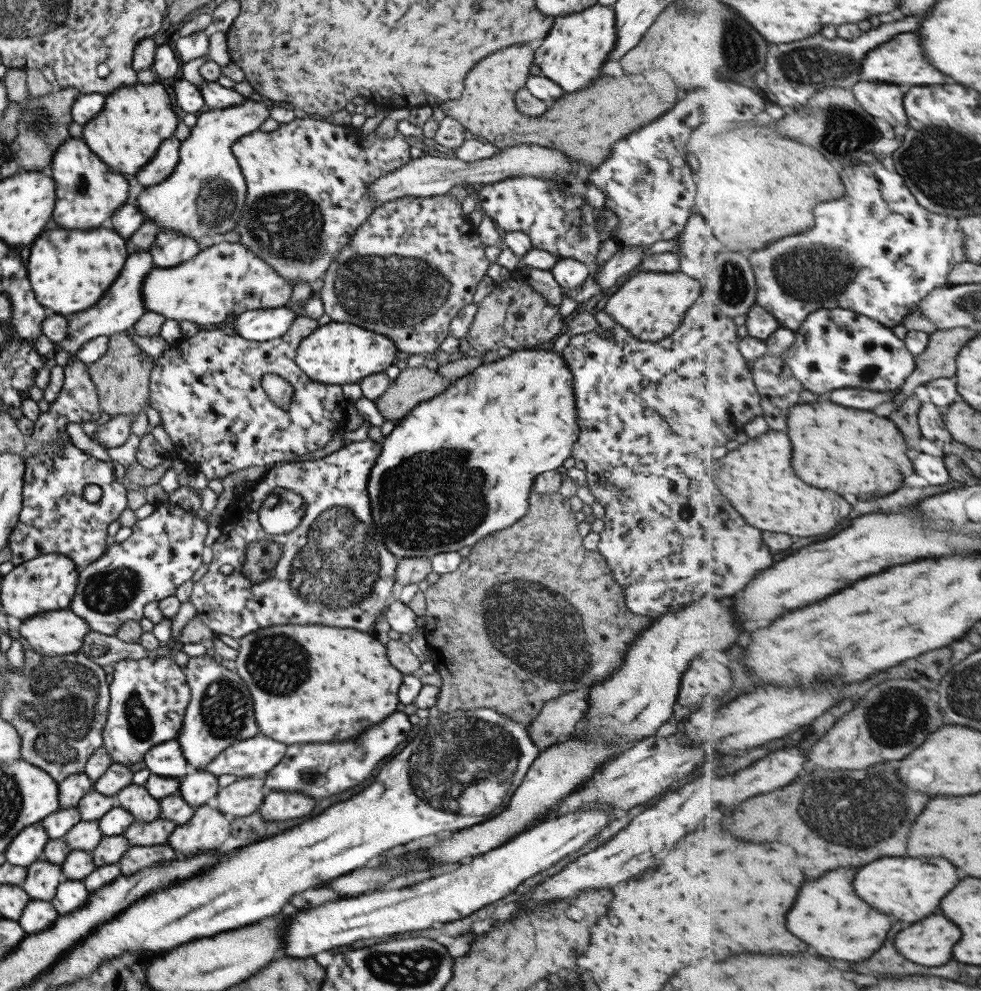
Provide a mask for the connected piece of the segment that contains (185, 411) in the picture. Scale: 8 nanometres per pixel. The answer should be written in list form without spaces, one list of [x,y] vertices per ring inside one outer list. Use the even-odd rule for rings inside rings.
[[[295,316],[289,329],[276,339],[263,342],[245,340],[235,334],[235,330],[223,327],[197,331],[193,336],[182,338],[174,346],[169,346],[153,360],[149,372],[148,405],[160,414],[159,425],[172,441],[174,454],[181,462],[195,464],[207,480],[225,478],[235,470],[249,466],[265,466],[281,460],[320,450],[331,440],[338,429],[345,426],[345,409],[351,402],[341,395],[339,385],[326,385],[311,380],[295,364],[298,344],[317,328],[317,321],[305,316]],[[273,373],[286,380],[293,393],[282,410],[275,403],[267,402],[261,388],[261,377]]]

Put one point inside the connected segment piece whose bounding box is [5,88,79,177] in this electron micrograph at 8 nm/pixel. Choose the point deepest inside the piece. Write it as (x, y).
(42, 124)

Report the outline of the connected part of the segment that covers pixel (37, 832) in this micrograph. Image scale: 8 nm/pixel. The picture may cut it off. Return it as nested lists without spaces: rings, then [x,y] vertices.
[[[40,822],[22,828],[2,852],[4,859],[12,865],[26,867],[40,860],[48,836]]]

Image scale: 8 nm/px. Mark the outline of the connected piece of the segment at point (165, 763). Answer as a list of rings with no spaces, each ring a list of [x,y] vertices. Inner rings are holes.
[[[176,739],[153,746],[143,758],[143,764],[150,774],[175,779],[185,775],[187,763]]]

